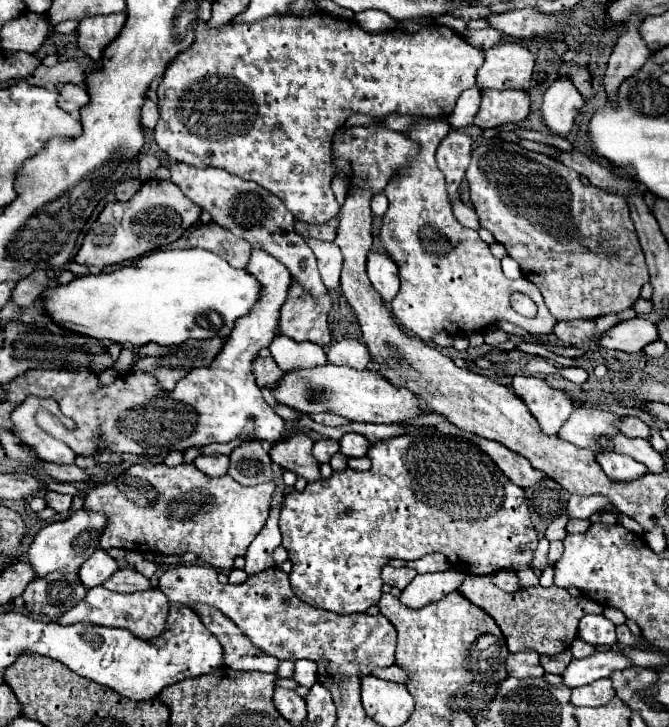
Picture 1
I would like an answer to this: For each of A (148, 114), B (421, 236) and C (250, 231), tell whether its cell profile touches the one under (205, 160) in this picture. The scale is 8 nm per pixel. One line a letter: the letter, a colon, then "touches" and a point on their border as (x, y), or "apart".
A: touches (159, 116)
B: touches (431, 118)
C: touches (241, 178)

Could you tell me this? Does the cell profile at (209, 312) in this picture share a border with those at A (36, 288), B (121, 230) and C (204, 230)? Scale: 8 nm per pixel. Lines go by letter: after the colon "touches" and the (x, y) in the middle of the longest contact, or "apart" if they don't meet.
A: touches (45, 291)
B: touches (144, 254)
C: touches (218, 255)

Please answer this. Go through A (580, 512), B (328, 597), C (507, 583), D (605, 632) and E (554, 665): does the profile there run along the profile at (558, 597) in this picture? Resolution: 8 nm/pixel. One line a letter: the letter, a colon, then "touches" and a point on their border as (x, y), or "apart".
A: apart
B: touches (477, 574)
C: touches (499, 587)
D: touches (583, 617)
E: touches (554, 654)

